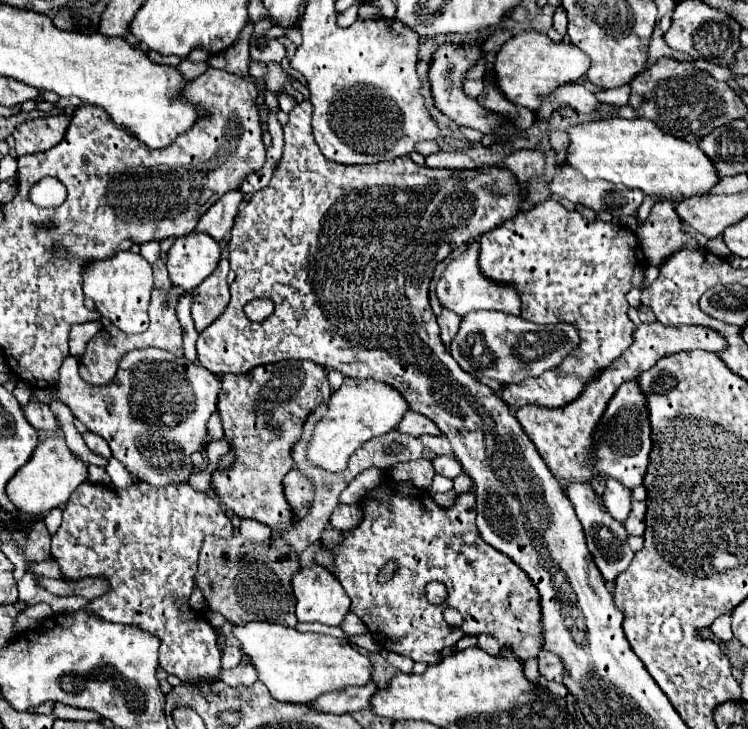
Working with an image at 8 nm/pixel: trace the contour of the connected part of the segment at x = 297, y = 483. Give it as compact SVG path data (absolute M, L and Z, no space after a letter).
M292 469L286 475L286 499L292 501L290 505L298 519L302 519L306 511L310 511L310 501L314 499L314 485L298 469Z

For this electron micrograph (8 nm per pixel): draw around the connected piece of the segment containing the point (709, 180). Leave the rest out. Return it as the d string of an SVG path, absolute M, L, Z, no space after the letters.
M614 117L614 121L586 121L572 125L566 133L570 137L566 165L580 171L586 179L606 179L638 187L646 195L664 197L706 195L718 181L714 163L698 145L666 135L652 125L652 121Z

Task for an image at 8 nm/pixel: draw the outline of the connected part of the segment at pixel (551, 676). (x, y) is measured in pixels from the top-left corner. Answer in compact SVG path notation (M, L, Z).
M540 651L538 653L538 671L548 681L562 683L564 665L562 665L562 661L558 661L558 657L554 653L550 653L550 651Z

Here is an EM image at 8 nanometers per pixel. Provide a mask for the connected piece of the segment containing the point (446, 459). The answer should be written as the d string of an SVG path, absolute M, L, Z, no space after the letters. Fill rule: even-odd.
M442 455L442 457L436 457L432 463L434 463L436 473L440 473L440 475L444 475L444 477L454 479L456 475L462 473L462 465L458 465L458 461L456 461L454 455Z

